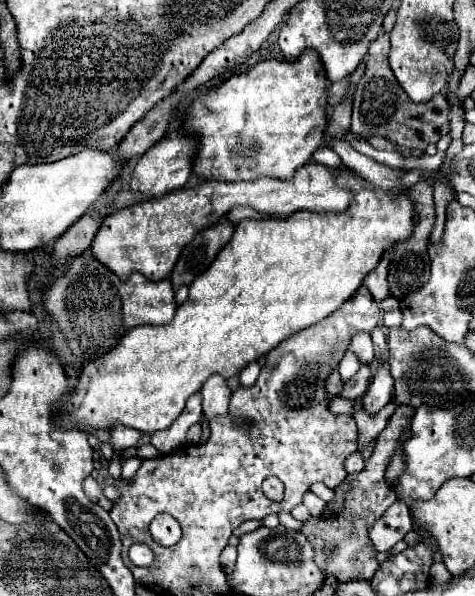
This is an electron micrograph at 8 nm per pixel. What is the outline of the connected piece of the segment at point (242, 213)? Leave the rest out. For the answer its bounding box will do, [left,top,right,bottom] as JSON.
[227,206,263,224]

